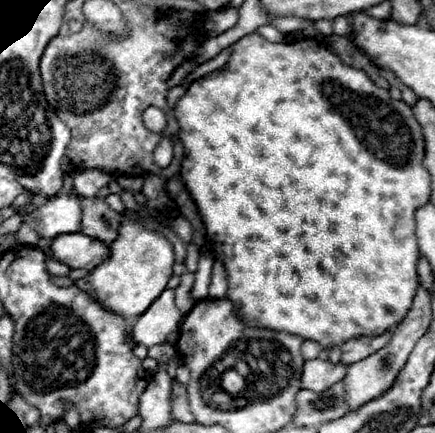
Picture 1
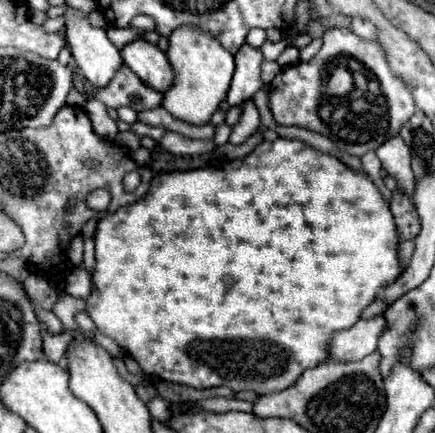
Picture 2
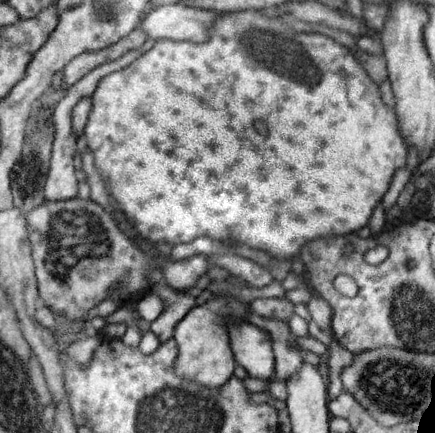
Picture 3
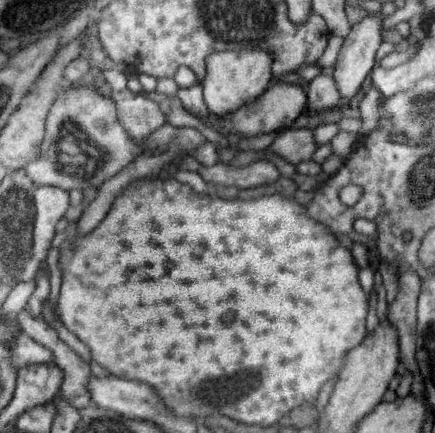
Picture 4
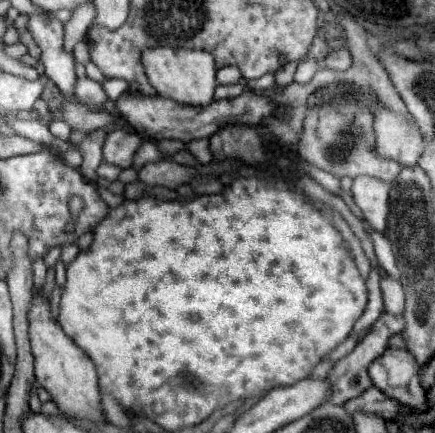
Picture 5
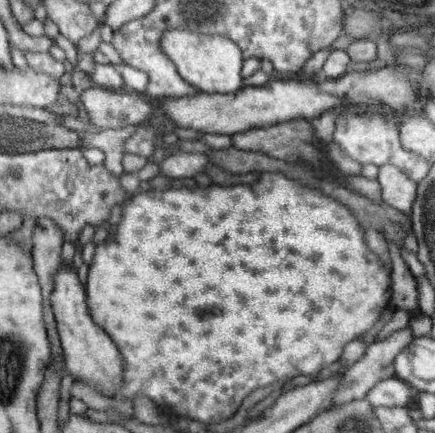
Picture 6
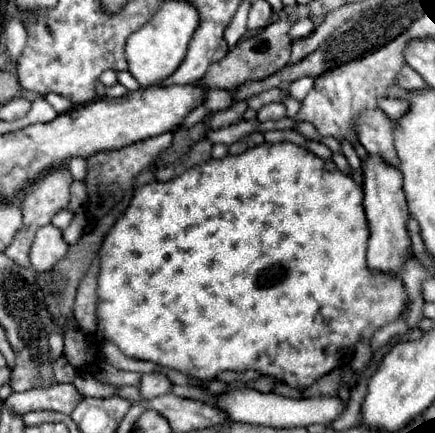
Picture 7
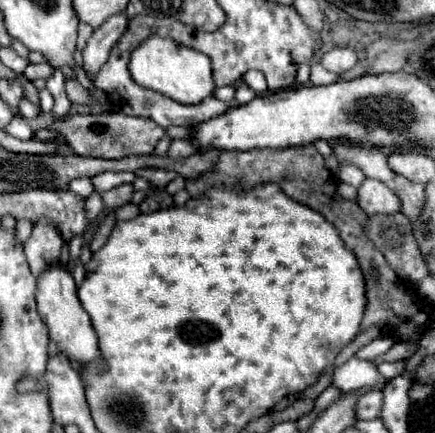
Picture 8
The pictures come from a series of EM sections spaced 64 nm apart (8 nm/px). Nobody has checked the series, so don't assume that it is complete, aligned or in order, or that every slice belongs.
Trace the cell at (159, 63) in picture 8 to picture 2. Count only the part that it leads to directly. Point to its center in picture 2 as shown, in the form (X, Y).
(203, 69)

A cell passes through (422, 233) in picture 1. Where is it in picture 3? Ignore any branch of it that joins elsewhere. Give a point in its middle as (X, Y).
(177, 23)

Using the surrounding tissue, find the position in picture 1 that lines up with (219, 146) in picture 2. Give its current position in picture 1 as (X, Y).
(196, 247)

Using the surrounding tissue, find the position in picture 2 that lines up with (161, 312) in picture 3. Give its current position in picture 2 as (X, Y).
(254, 73)

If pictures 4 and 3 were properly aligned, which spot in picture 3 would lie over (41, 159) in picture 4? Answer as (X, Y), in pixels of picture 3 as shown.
(41, 221)

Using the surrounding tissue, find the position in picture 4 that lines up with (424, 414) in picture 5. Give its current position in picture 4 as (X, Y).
(10, 426)

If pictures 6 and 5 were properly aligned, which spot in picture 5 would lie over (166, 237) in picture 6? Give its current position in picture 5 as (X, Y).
(138, 245)

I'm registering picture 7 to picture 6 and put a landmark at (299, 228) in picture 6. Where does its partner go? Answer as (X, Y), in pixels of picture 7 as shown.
(148, 243)

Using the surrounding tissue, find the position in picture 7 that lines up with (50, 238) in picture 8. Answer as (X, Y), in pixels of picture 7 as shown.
(355, 118)

